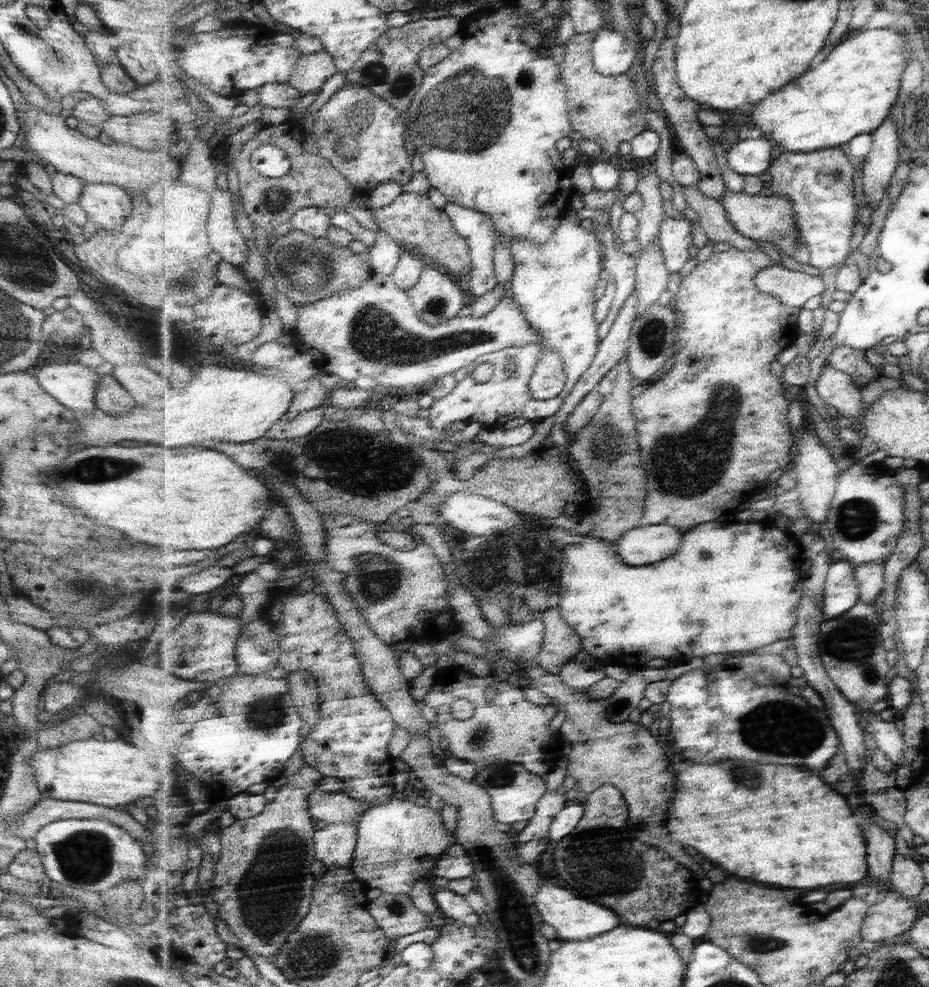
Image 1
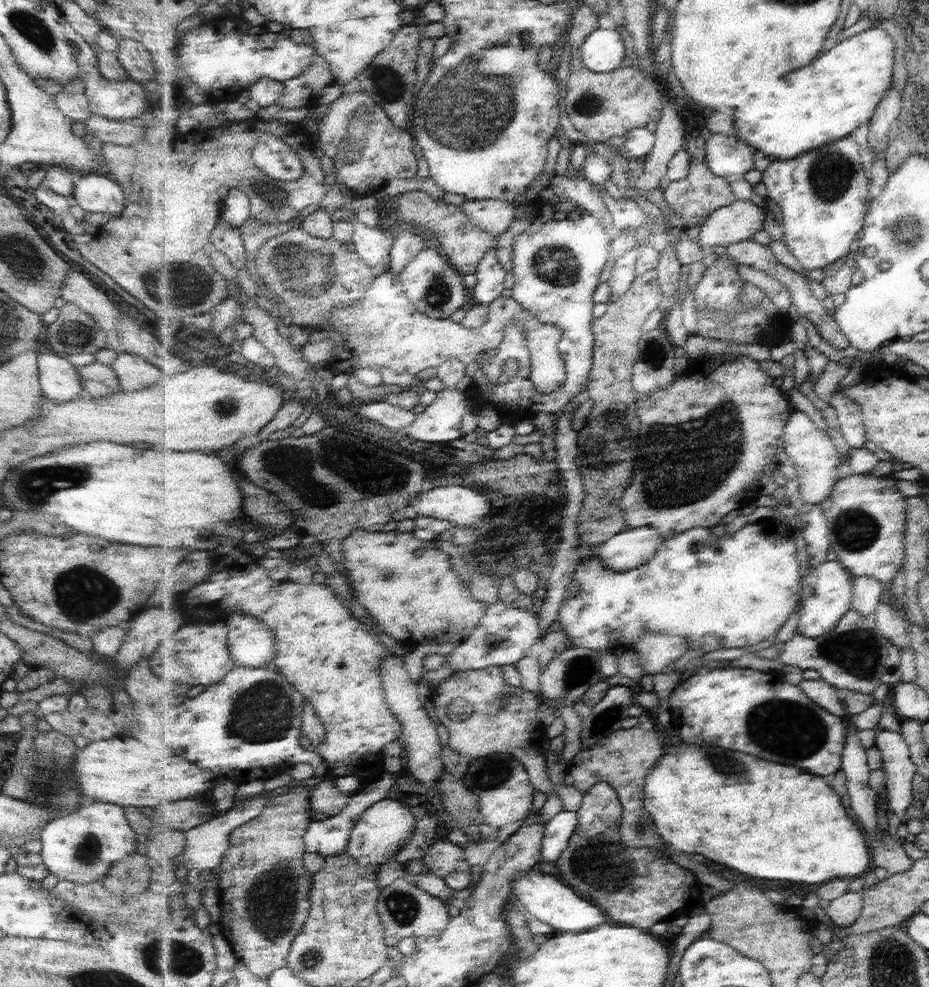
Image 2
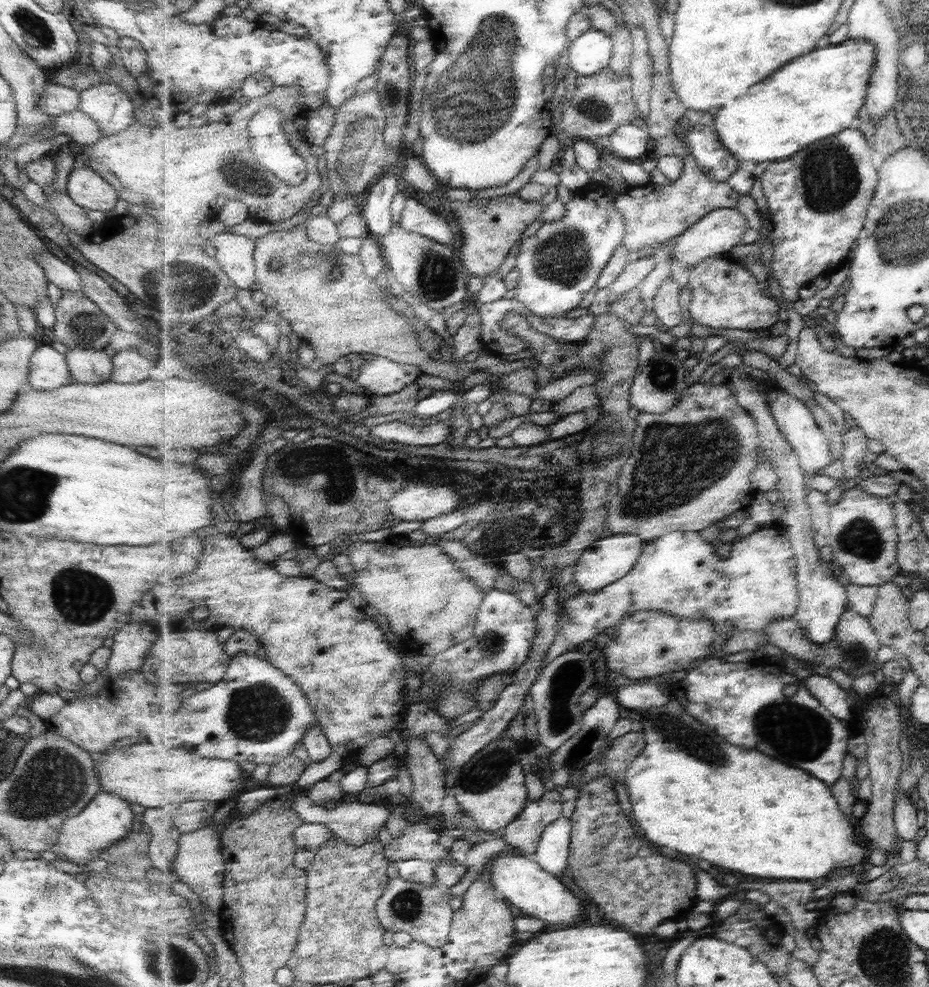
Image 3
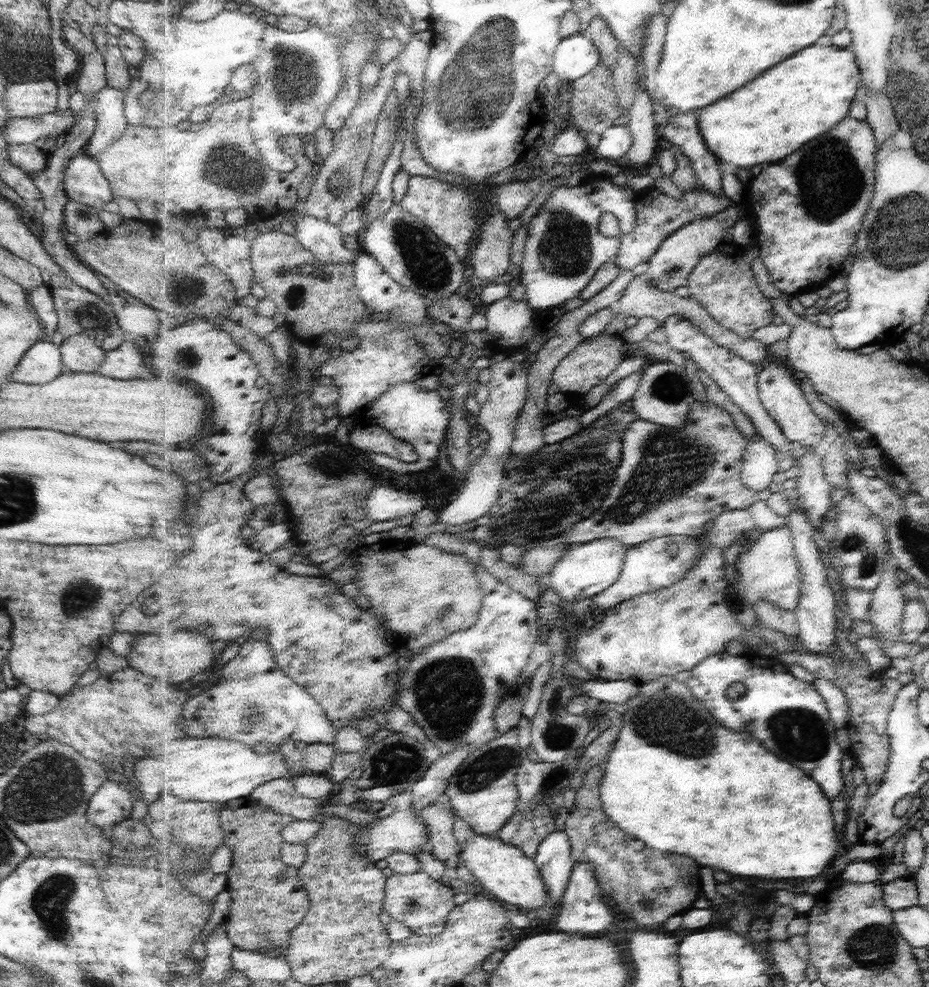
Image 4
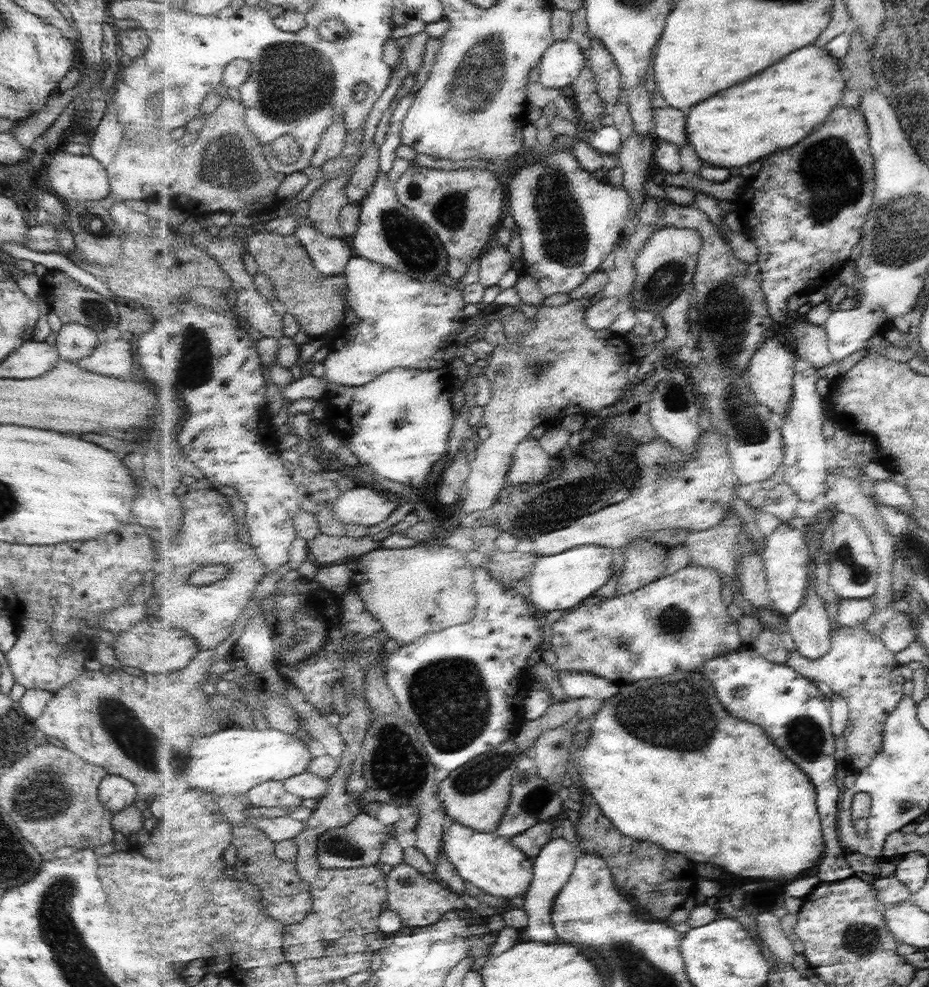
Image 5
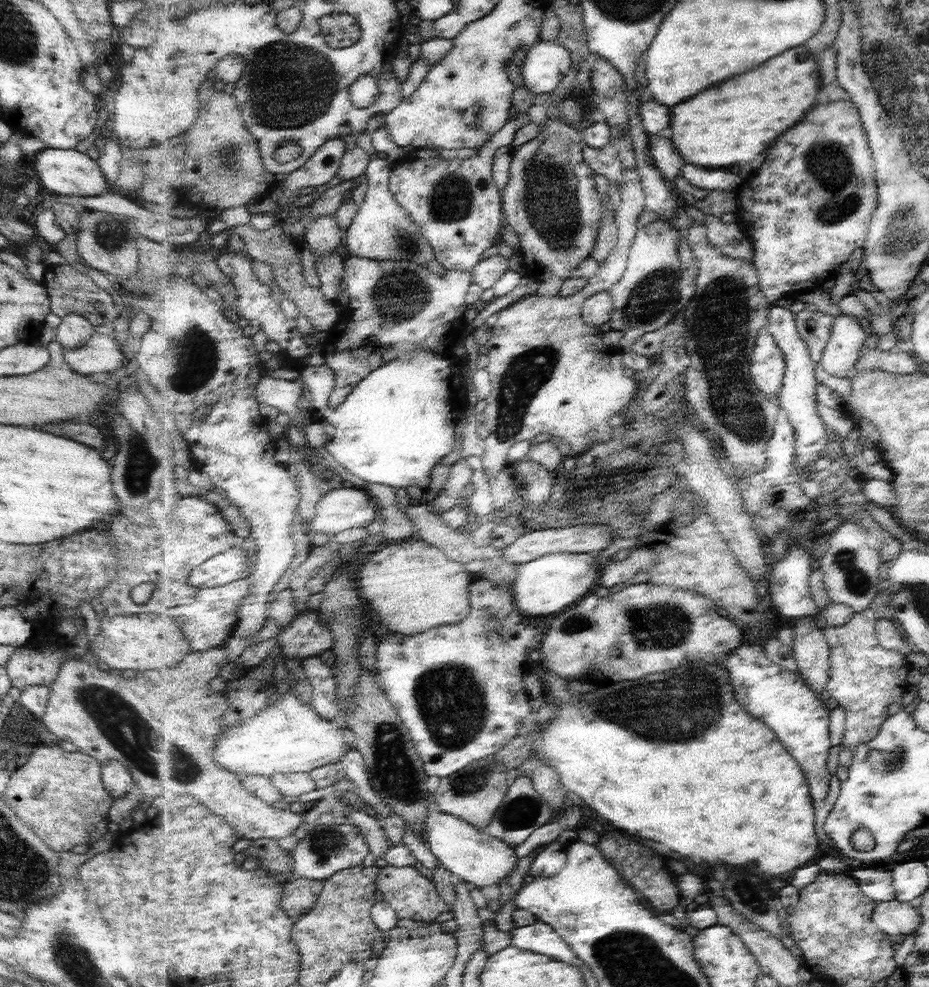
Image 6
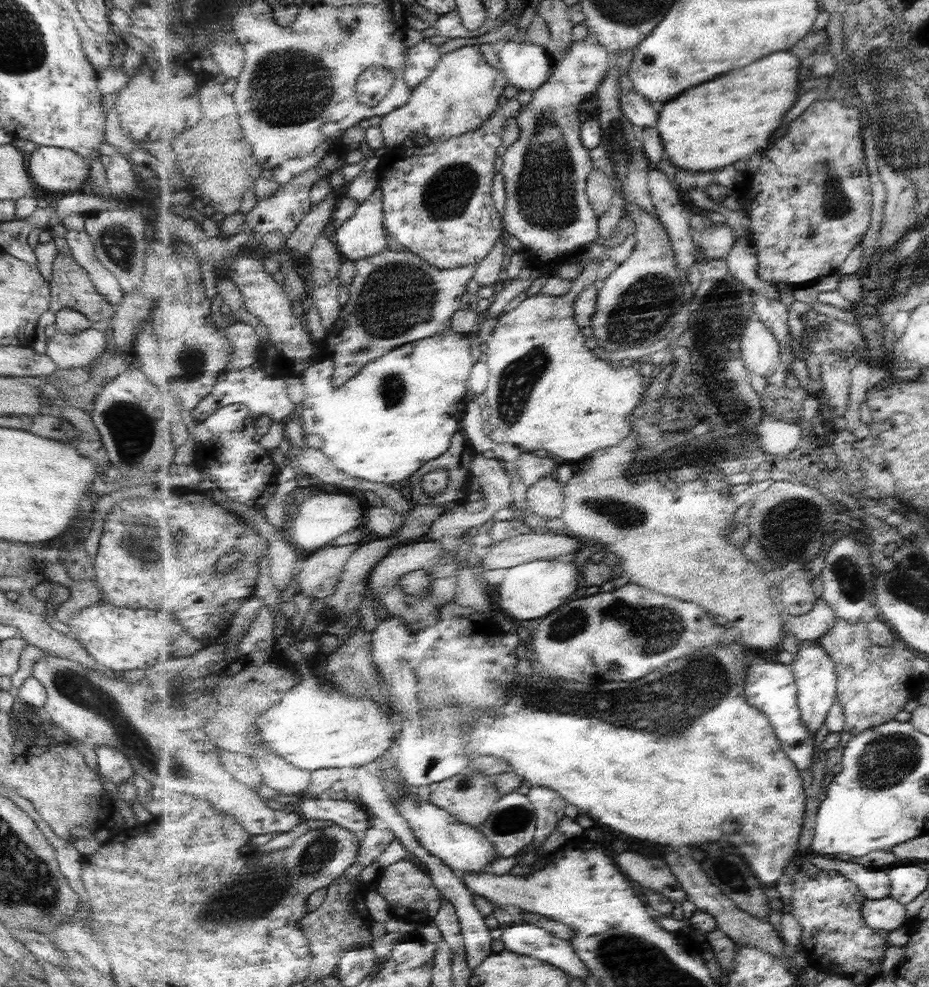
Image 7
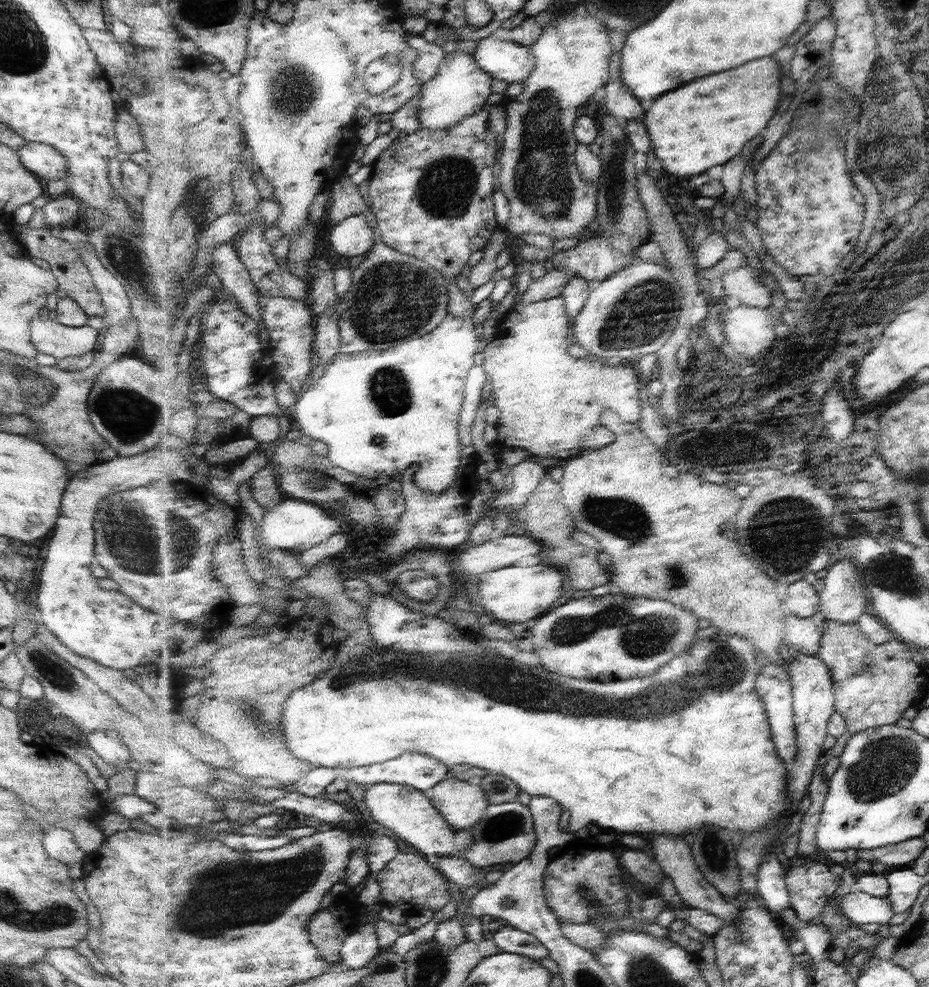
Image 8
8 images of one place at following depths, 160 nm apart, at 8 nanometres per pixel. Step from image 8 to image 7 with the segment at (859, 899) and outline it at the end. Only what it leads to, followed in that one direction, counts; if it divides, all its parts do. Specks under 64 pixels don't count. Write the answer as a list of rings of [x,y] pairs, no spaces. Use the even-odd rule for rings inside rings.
[[[893,897],[883,900],[866,898],[862,911],[868,926],[884,933],[905,927],[908,920],[905,904]]]

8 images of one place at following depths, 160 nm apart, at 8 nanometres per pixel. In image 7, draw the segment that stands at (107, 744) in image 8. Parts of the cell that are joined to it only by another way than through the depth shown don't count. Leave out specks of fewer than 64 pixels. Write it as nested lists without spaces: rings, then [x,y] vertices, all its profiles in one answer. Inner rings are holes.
[[[98,746],[93,750],[96,754],[97,770],[105,780],[116,786],[130,780],[134,772],[124,754],[108,746]]]

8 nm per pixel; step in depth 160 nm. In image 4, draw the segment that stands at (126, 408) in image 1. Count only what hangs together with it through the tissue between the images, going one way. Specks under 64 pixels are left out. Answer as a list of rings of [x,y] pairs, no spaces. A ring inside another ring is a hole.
[[[83,335],[63,339],[58,350],[61,364],[71,373],[96,373],[104,357],[99,344]]]

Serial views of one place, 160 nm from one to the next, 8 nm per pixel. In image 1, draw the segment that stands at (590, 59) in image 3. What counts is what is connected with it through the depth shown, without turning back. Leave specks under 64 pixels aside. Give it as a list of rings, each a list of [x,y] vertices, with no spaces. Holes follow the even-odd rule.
[[[611,27],[598,31],[592,53],[595,67],[605,76],[627,74],[637,60],[637,48],[627,40],[623,32]]]

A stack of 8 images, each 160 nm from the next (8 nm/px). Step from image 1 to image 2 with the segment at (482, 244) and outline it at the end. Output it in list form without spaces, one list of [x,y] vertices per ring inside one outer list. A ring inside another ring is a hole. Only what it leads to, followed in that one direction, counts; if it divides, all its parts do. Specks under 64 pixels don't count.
[[[497,198],[465,200],[460,207],[477,226],[500,238],[514,226],[518,213],[515,204]],[[492,248],[479,263],[476,272],[476,285],[470,294],[480,304],[491,305],[505,292],[505,278],[508,270],[499,262],[498,249]]]

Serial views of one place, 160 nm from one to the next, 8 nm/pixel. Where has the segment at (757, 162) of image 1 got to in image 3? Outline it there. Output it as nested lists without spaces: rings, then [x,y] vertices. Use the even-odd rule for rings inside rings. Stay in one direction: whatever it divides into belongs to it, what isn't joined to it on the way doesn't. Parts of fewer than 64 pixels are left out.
[[[695,124],[682,135],[687,147],[706,173],[725,182],[740,167],[740,160],[725,148],[714,126]]]

